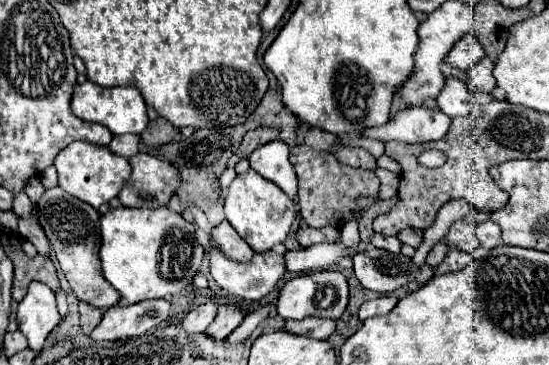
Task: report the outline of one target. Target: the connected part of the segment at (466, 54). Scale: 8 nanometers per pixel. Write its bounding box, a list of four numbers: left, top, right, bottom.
[447,33,485,71]

